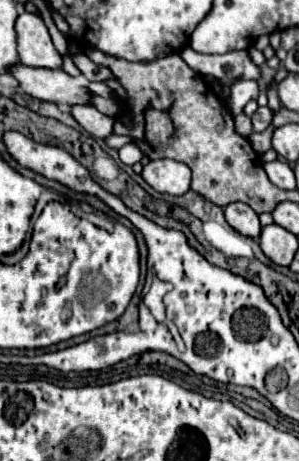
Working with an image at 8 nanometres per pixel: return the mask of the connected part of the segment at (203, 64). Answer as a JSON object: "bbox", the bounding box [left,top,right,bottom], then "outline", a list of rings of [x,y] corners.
{"bbox":[180,47,260,79],"outline":[[[186,47],[180,57],[188,63],[188,67],[202,75],[202,77],[216,77],[216,79],[258,79],[260,71],[250,61],[248,51],[230,51],[224,55],[202,55],[194,49]]]}

